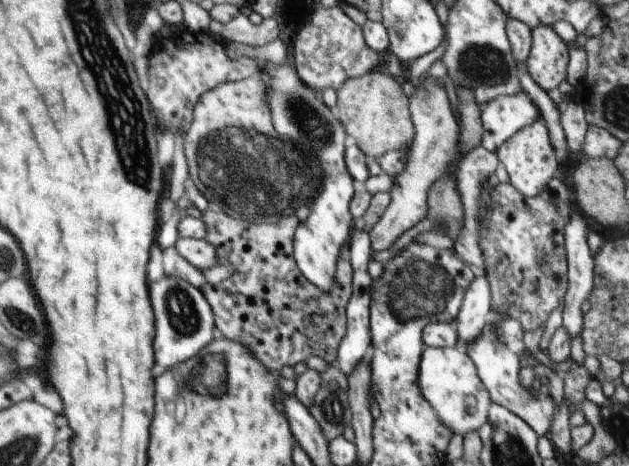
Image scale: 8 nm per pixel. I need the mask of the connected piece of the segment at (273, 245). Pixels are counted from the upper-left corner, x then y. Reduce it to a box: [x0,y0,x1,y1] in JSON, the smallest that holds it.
[200,206,353,374]

